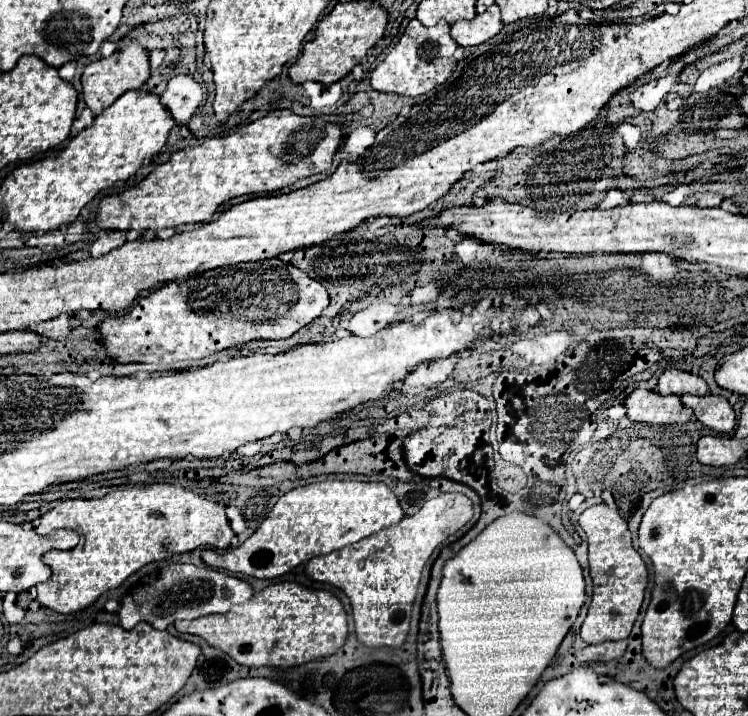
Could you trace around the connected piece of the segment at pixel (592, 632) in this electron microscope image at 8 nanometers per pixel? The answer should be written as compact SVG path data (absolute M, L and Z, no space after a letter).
M596 504L582 512L578 524L588 536L590 576L594 580L594 596L588 616L580 628L580 636L588 644L628 638L638 618L640 606L644 602L644 590L648 586L646 562L634 550L628 524L616 508L610 508L606 504Z

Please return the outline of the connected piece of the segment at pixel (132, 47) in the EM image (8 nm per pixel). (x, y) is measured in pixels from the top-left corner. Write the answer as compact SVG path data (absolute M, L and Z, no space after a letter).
M128 44L122 50L116 50L112 56L100 58L84 68L84 74L82 74L84 102L98 116L124 92L140 90L148 78L150 78L150 62L148 62L146 48L142 48L140 44Z

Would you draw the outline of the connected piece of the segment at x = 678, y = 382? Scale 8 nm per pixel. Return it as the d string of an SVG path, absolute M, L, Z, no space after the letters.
M668 368L660 374L658 380L658 392L660 394L694 394L694 396L704 396L708 394L708 384L704 382L704 378L692 374L692 372L684 372L678 368Z

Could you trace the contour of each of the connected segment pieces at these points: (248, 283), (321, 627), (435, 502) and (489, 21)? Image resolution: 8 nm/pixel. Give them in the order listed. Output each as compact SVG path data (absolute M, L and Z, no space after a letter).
M278 258L224 266L188 278L188 304L184 304L184 284L168 282L162 288L152 290L146 298L140 298L128 314L108 316L98 322L96 328L102 334L106 354L120 364L146 362L168 366L182 360L198 360L220 350L240 346L244 342L290 338L294 332L298 332L304 326L304 320L300 320L300 316L296 316L296 320L288 316L288 312L292 312L292 286L296 284L288 280L288 272L280 272Z
M296 582L272 584L226 614L208 614L174 624L178 632L204 638L244 666L292 668L334 654L348 634L346 612L340 600L326 590L308 590Z
M440 494L428 500L414 516L384 528L352 546L316 556L308 562L306 574L316 582L340 586L350 598L356 636L372 648L400 648L408 636L410 610L420 582L420 572L430 554L450 534L458 532L472 518L472 502L464 494Z
M492 4L484 14L478 14L474 20L462 20L452 24L450 36L460 46L478 46L496 36L502 26L504 24L500 20L500 8L498 4Z

